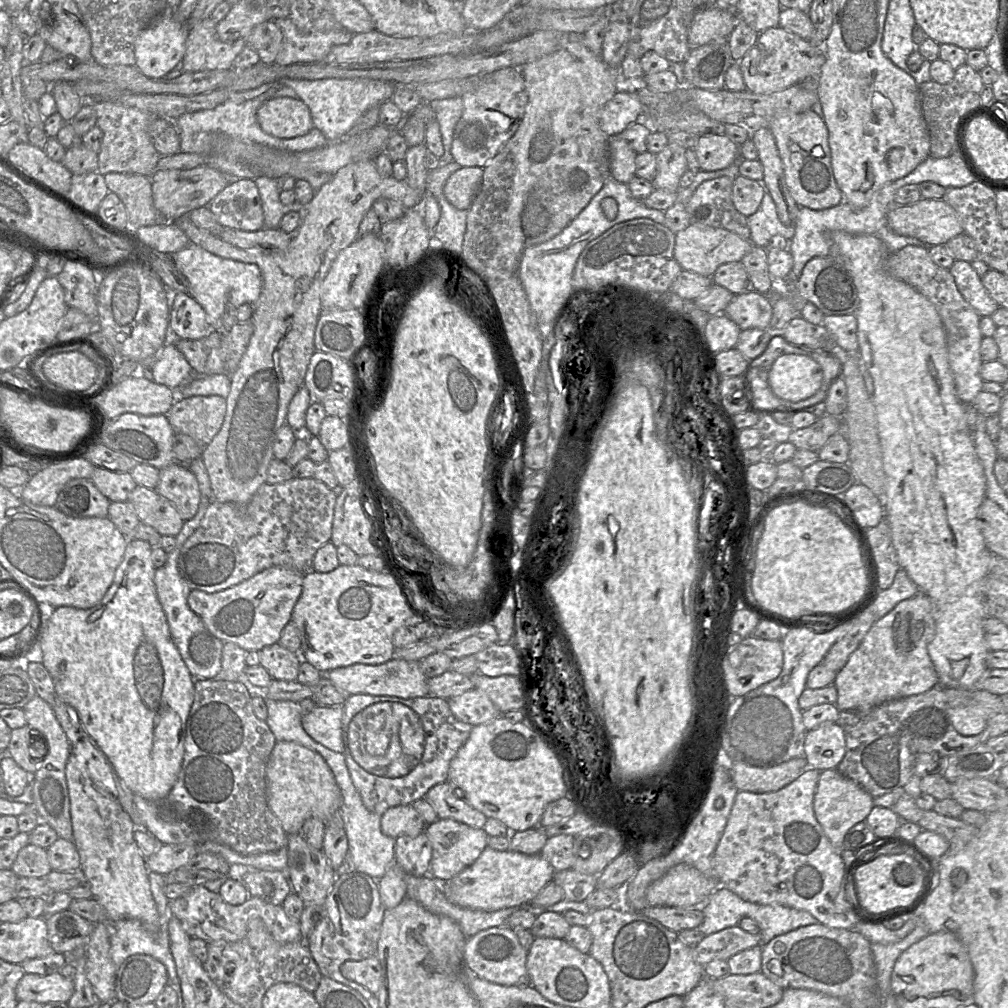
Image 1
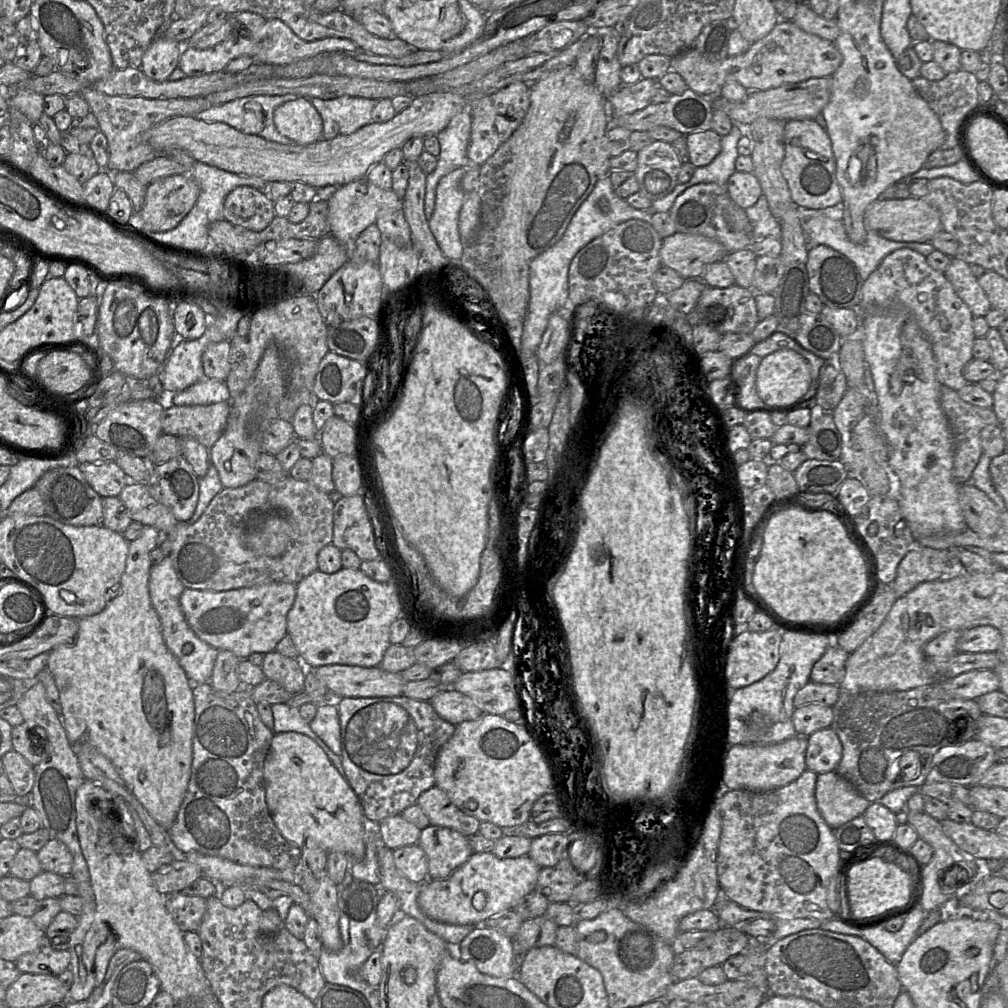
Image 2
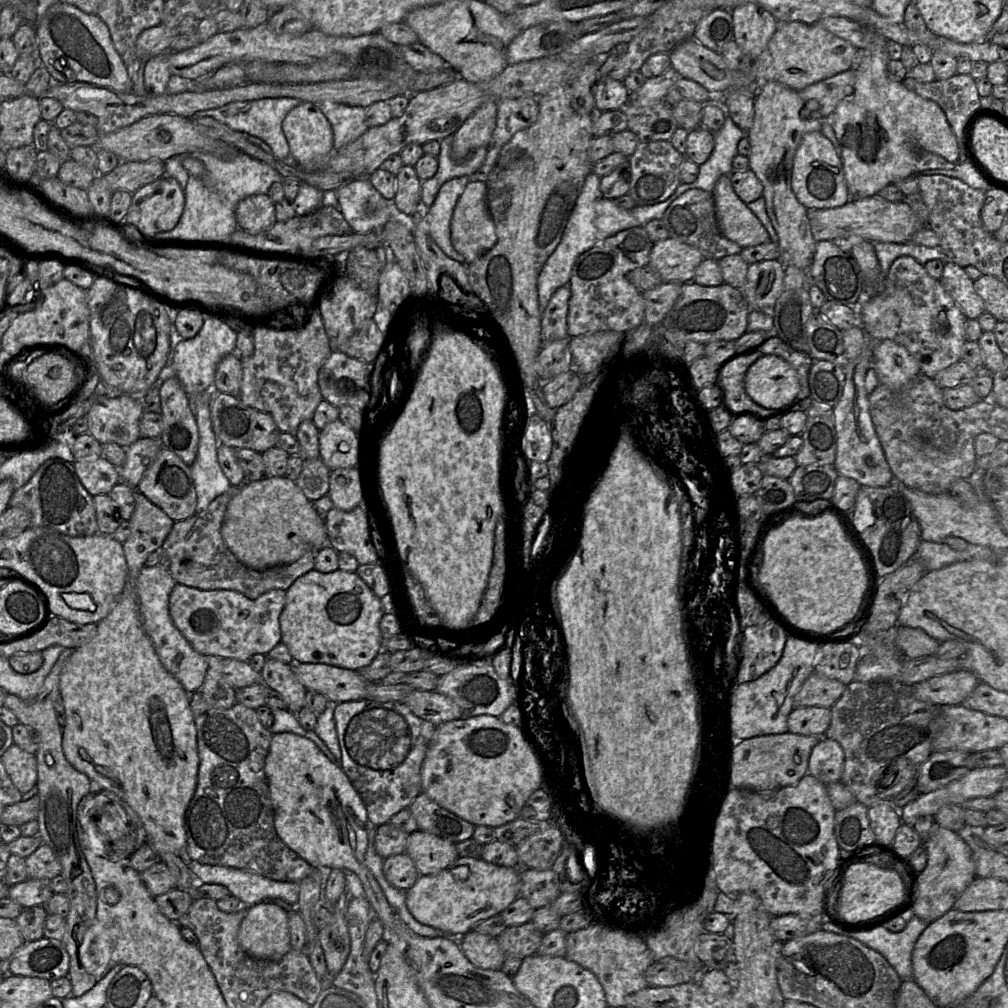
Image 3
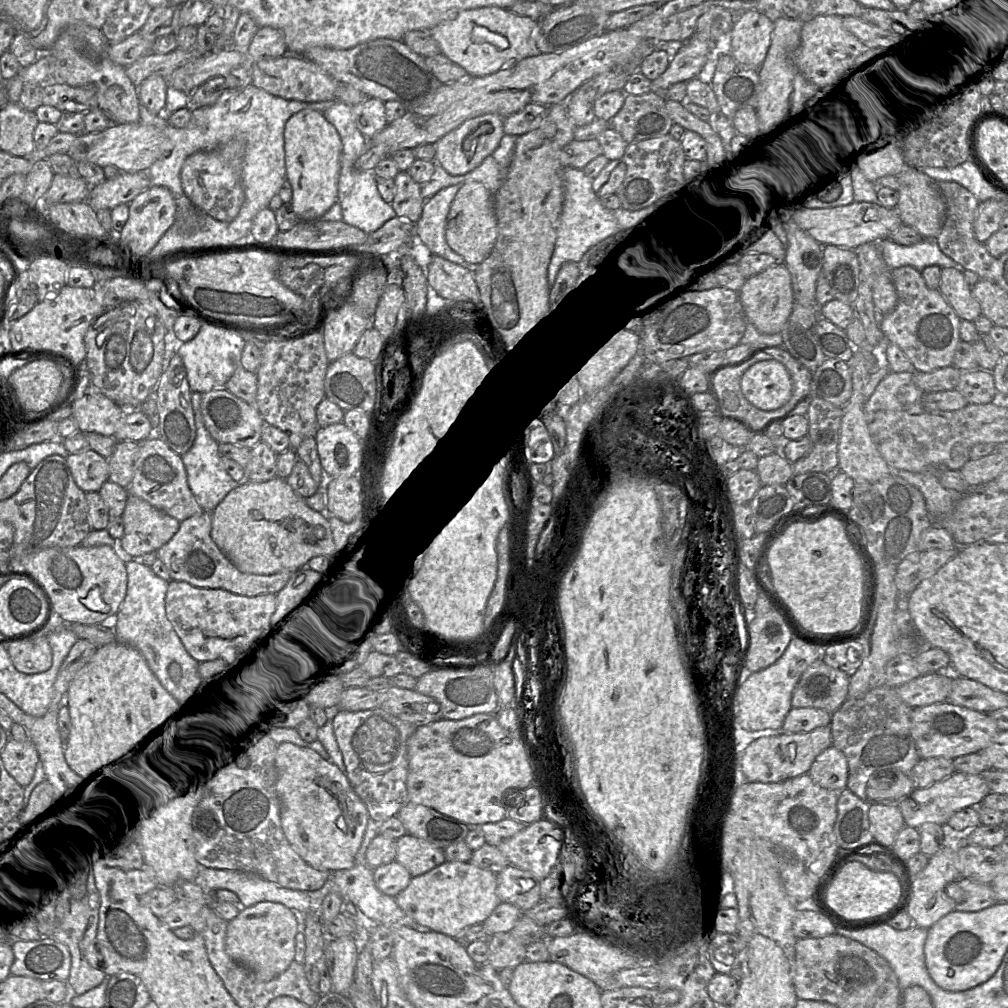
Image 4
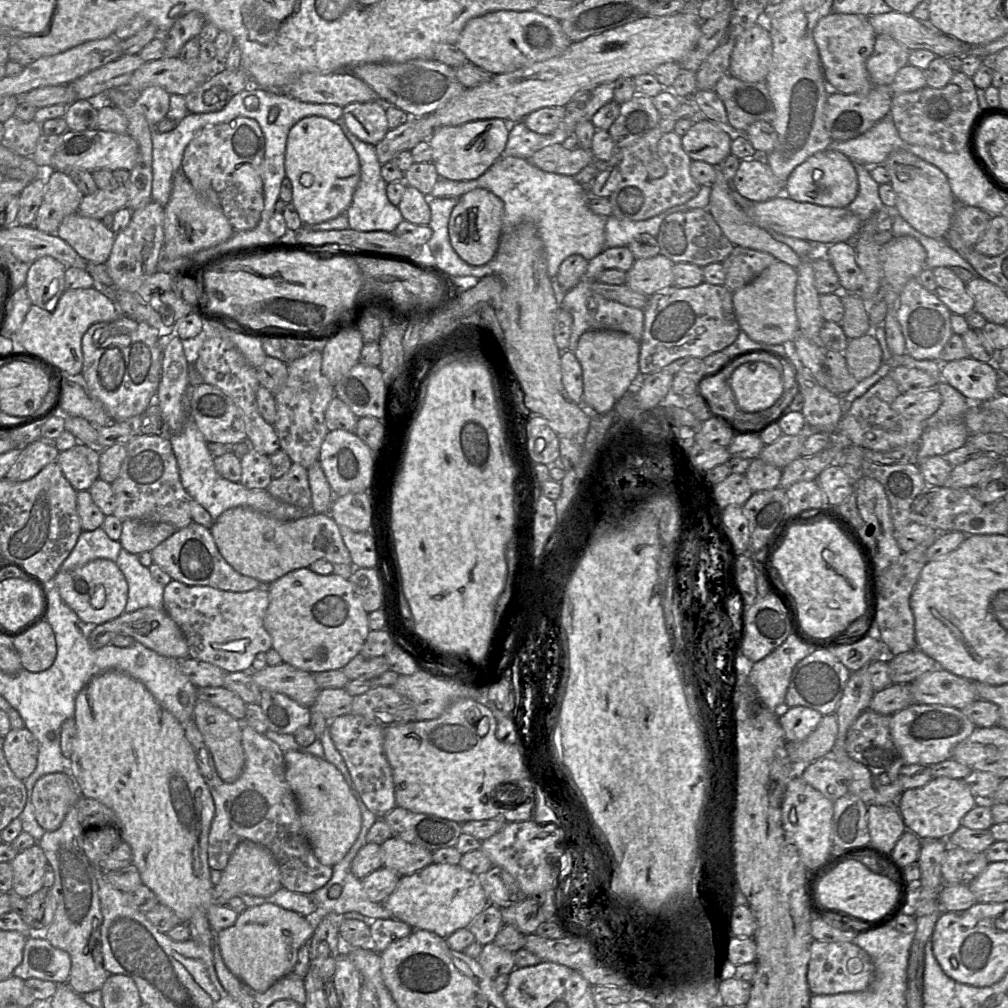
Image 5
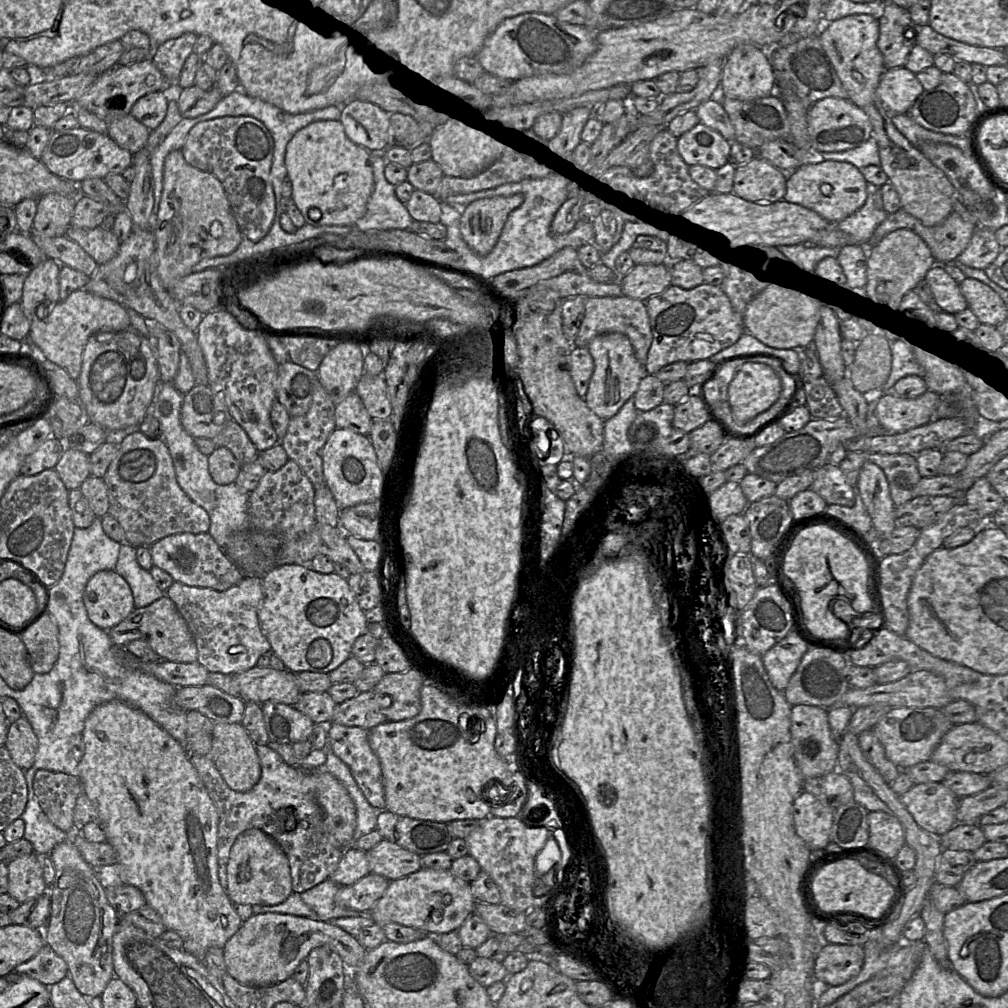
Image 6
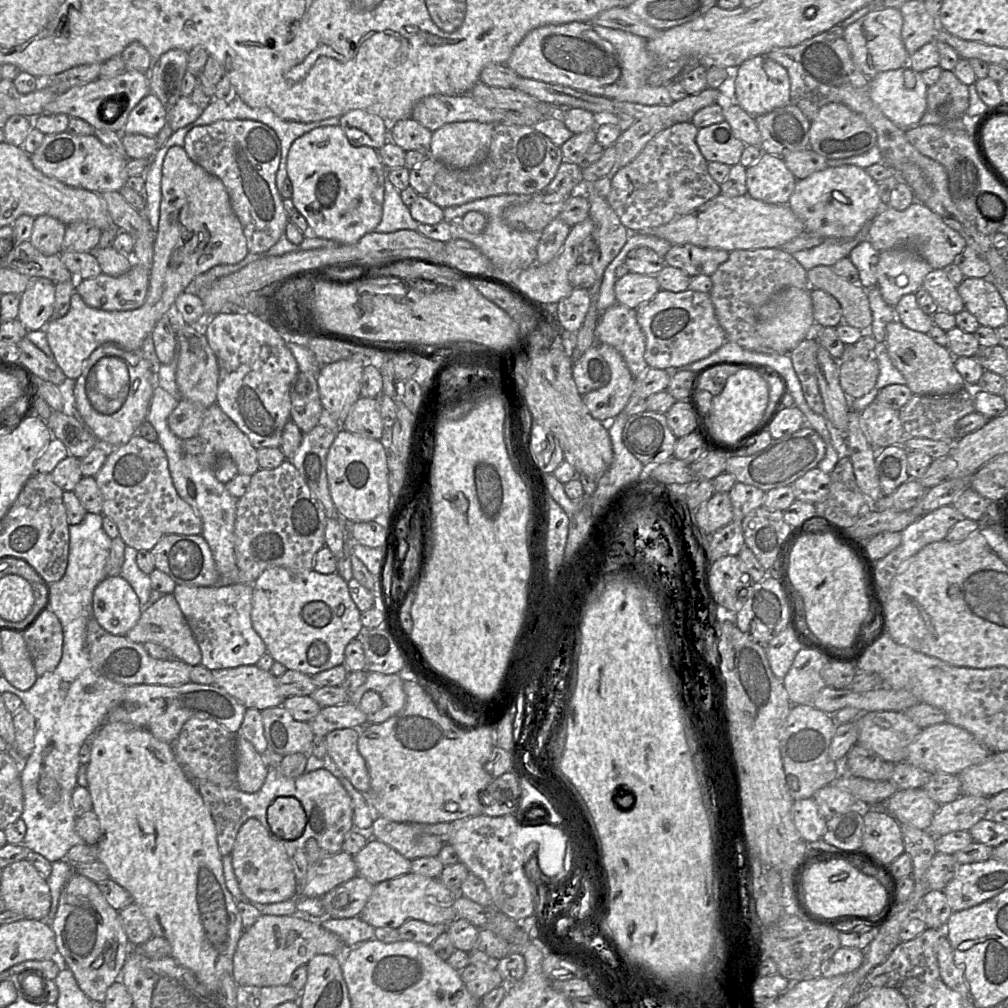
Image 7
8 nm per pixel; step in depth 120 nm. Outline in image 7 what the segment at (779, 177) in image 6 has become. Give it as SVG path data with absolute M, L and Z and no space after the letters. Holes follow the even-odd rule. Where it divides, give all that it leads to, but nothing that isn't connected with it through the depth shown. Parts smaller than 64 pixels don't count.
M762 152L760 158L746 168L747 195L770 204L787 204L797 179L786 167L781 156Z

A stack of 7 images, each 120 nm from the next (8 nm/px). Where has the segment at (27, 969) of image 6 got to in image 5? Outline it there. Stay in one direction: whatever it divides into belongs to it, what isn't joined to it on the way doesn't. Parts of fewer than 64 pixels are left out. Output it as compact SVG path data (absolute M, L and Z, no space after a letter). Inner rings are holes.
M43 934L27 937L22 962L14 969L13 975L23 980L38 978L56 984L67 983L70 974L69 954L54 947Z

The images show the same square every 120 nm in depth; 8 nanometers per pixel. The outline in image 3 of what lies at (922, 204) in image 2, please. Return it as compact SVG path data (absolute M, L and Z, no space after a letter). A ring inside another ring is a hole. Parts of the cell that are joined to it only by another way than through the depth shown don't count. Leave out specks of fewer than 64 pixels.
M878 195L852 198L844 206L809 211L809 221L816 241L829 240L845 252L862 241L908 243L913 235L924 226L913 208L906 202L891 202Z

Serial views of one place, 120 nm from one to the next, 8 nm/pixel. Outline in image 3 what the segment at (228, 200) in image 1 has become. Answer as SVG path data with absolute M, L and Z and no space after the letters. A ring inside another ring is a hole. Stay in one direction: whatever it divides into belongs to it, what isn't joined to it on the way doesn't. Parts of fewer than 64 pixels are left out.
M267 194L248 196L236 205L235 217L239 229L258 234L276 222L275 203Z

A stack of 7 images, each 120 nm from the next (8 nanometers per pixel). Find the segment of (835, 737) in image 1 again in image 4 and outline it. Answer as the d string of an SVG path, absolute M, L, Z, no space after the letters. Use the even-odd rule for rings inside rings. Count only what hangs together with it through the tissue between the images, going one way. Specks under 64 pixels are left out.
M831 745L815 758L808 774L819 786L840 792L847 784L847 759L842 751Z

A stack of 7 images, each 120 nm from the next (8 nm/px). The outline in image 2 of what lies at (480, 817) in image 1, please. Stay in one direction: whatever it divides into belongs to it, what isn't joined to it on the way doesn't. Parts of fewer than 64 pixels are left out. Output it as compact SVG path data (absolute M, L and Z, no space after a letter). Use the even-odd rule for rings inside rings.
M435 785L424 791L416 804L428 817L430 825L450 828L466 837L478 833L481 821L462 812L447 794Z

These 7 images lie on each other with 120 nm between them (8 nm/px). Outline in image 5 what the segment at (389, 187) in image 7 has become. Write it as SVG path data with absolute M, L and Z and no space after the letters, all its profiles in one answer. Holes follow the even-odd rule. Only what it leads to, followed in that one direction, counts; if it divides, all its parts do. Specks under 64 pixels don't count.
M342 116L334 122L341 127L347 140L355 149L360 163L360 179L353 193L352 201L345 211L349 222L349 228L357 231L395 231L396 227L404 220L404 218L399 208L391 204L387 198L387 183L384 181L380 173L382 164L377 158L375 146L361 141L352 134Z

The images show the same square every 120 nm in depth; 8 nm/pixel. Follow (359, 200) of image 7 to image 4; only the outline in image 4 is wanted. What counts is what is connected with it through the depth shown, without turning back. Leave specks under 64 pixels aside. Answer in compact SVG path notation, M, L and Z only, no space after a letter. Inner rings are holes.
M316 110L292 115L284 128L286 179L292 190L292 207L299 220L320 219L338 201L342 141L336 128Z

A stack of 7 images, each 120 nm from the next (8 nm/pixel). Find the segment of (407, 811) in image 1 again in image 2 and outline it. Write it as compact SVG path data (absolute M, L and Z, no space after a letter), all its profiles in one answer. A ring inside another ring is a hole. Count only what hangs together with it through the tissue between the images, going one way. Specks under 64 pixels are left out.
M400 814L379 822L380 838L391 850L417 844L421 830Z

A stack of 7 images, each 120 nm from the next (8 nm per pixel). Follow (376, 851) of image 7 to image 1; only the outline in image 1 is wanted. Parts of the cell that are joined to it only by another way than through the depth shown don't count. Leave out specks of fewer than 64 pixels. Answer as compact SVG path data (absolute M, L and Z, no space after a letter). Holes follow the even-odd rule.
M438 819L424 830L432 846L429 875L435 880L448 881L473 864L488 846L488 835L482 828L473 828L453 819Z

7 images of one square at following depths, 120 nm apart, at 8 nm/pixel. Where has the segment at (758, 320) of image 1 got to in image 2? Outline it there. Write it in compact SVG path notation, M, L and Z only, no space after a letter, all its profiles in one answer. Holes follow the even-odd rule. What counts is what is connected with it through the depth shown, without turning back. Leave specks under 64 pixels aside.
M733 285L728 288L707 286L698 299L695 307L686 314L686 319L693 326L707 325L720 334L745 333L751 334L758 324L755 292L752 289Z

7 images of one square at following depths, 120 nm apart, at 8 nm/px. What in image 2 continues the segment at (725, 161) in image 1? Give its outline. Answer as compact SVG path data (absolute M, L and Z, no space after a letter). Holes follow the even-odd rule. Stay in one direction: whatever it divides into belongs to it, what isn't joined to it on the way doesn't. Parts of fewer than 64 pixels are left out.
M713 130L686 135L690 162L696 168L710 164L721 151L721 138Z

